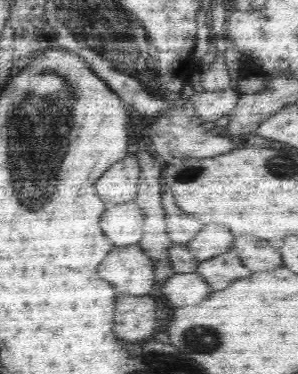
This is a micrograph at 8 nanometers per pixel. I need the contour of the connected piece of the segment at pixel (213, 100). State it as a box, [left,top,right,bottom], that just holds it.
[188,86,241,123]

